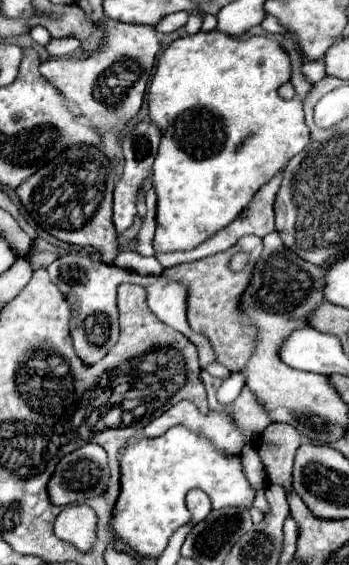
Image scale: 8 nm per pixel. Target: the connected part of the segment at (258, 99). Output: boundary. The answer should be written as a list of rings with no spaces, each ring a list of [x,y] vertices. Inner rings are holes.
[[[212,30],[212,32],[198,32],[194,36],[178,38],[164,50],[164,54],[160,56],[160,60],[156,64],[156,72],[152,76],[150,90],[148,90],[150,120],[162,132],[160,148],[158,148],[156,160],[154,160],[154,186],[156,186],[156,194],[158,194],[158,216],[156,216],[158,230],[154,236],[154,248],[158,252],[192,250],[198,244],[202,244],[204,240],[208,240],[210,236],[214,236],[220,228],[228,226],[240,214],[240,210],[244,210],[244,206],[248,206],[248,202],[260,190],[260,186],[264,186],[280,168],[284,168],[288,164],[288,160],[292,156],[296,156],[298,152],[302,152],[308,146],[310,130],[304,122],[302,100],[296,100],[296,98],[284,100],[278,96],[278,88],[290,80],[290,74],[292,74],[290,56],[286,54],[286,50],[276,40],[272,40],[268,36],[250,36],[246,40],[240,40],[240,38],[234,38],[234,36],[224,34],[220,30]]]

